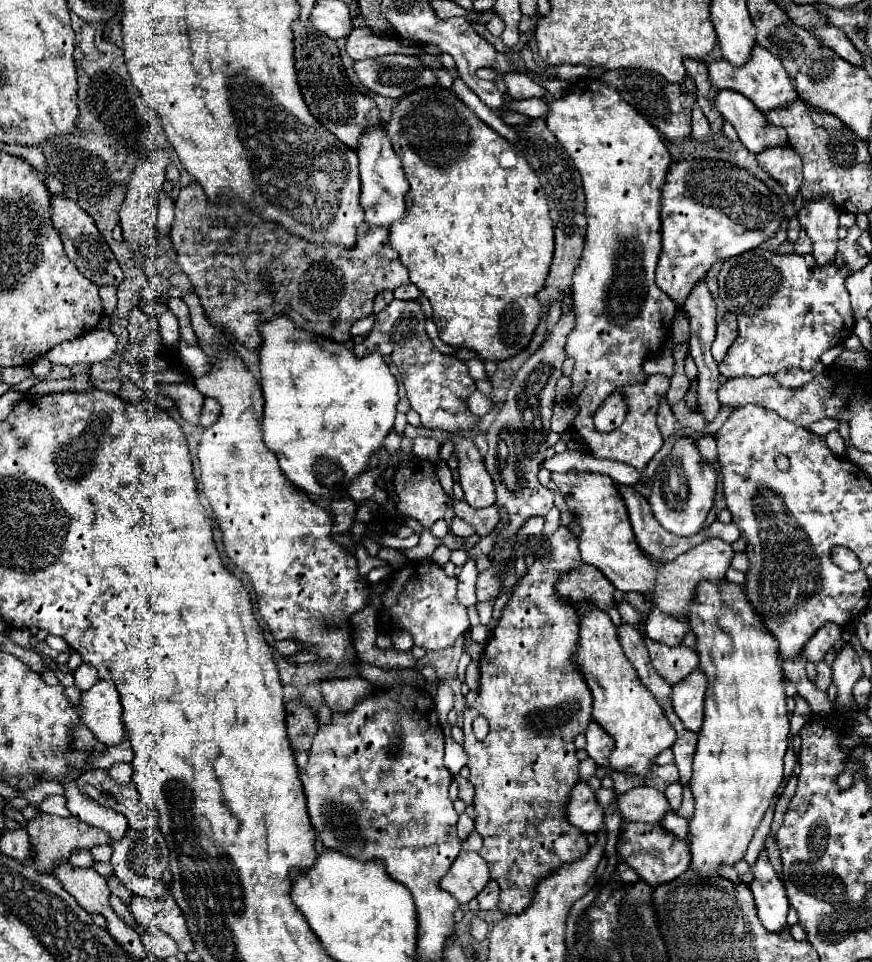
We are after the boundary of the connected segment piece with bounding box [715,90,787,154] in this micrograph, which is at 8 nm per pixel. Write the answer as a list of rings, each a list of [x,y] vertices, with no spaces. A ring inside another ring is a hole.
[[[719,90],[715,96],[715,106],[723,118],[733,124],[739,140],[749,152],[759,154],[759,150],[767,146],[787,144],[785,130],[763,118],[747,96],[735,90]]]

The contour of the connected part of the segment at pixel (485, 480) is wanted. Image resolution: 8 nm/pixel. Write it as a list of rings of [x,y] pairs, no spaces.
[[[455,438],[455,456],[459,460],[459,484],[465,492],[465,502],[473,508],[487,508],[495,502],[495,488],[485,470],[483,456],[469,438]]]

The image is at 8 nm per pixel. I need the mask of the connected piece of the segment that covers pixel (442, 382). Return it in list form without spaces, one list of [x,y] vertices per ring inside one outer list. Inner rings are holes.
[[[393,300],[389,306],[385,306],[377,314],[369,336],[361,344],[355,344],[353,352],[359,358],[371,352],[391,358],[401,374],[411,408],[421,416],[421,424],[425,428],[463,432],[471,430],[479,422],[479,418],[467,410],[467,398],[477,390],[467,366],[461,360],[435,350],[425,332],[425,316],[415,300]]]

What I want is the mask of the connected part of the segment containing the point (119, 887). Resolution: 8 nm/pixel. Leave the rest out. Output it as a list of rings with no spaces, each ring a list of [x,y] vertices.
[[[111,876],[111,878],[107,880],[107,886],[109,886],[111,894],[119,896],[119,898],[121,898],[125,904],[127,904],[127,902],[131,902],[131,896],[133,896],[133,894],[131,894],[131,892],[129,892],[129,890],[127,890],[127,888],[125,888],[125,886],[123,886],[123,884],[117,880],[117,878],[113,878],[113,876]]]

